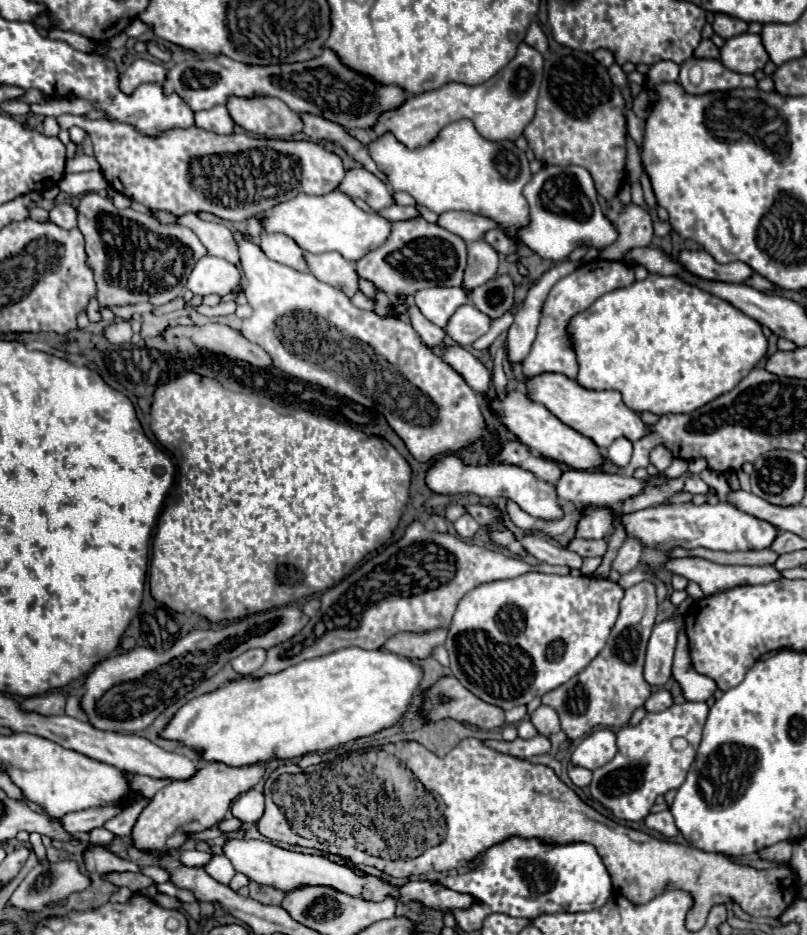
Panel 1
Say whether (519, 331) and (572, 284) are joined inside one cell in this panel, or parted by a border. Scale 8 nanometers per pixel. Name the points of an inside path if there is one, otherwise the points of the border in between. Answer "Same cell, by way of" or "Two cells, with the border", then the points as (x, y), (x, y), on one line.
Two cells, with the border (519, 367), (526, 360), (528, 354), (530, 354), (532, 344), (534, 344), (537, 336), (541, 311), (552, 286), (560, 278), (571, 274), (581, 265)

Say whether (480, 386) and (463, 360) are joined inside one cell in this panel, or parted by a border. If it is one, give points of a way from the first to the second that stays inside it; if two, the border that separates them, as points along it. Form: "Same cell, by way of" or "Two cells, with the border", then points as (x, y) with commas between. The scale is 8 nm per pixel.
Same cell, by way of (472, 375)

